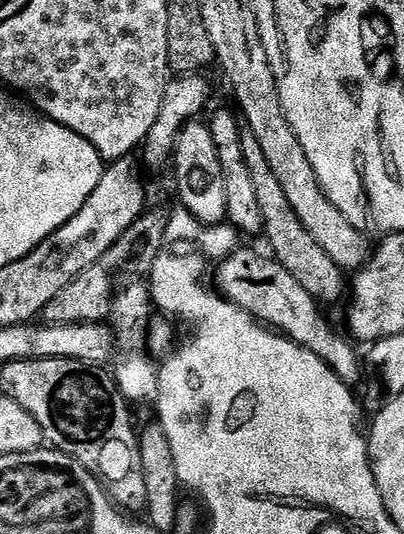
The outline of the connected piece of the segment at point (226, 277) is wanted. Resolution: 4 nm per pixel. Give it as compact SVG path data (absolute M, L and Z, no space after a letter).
M239 249L221 260L217 267L217 290L226 302L244 309L267 328L279 327L284 334L290 335L292 342L299 343L306 351L311 351L319 359L319 364L331 367L339 384L361 384L364 378L364 363L360 358L360 351L358 355L359 348L345 334L342 336L340 332L330 328L329 321L318 312L318 300L313 299L308 289L302 288L296 282L296 277L292 277L292 273L284 269L284 265L277 263L269 254L261 255L258 251Z

